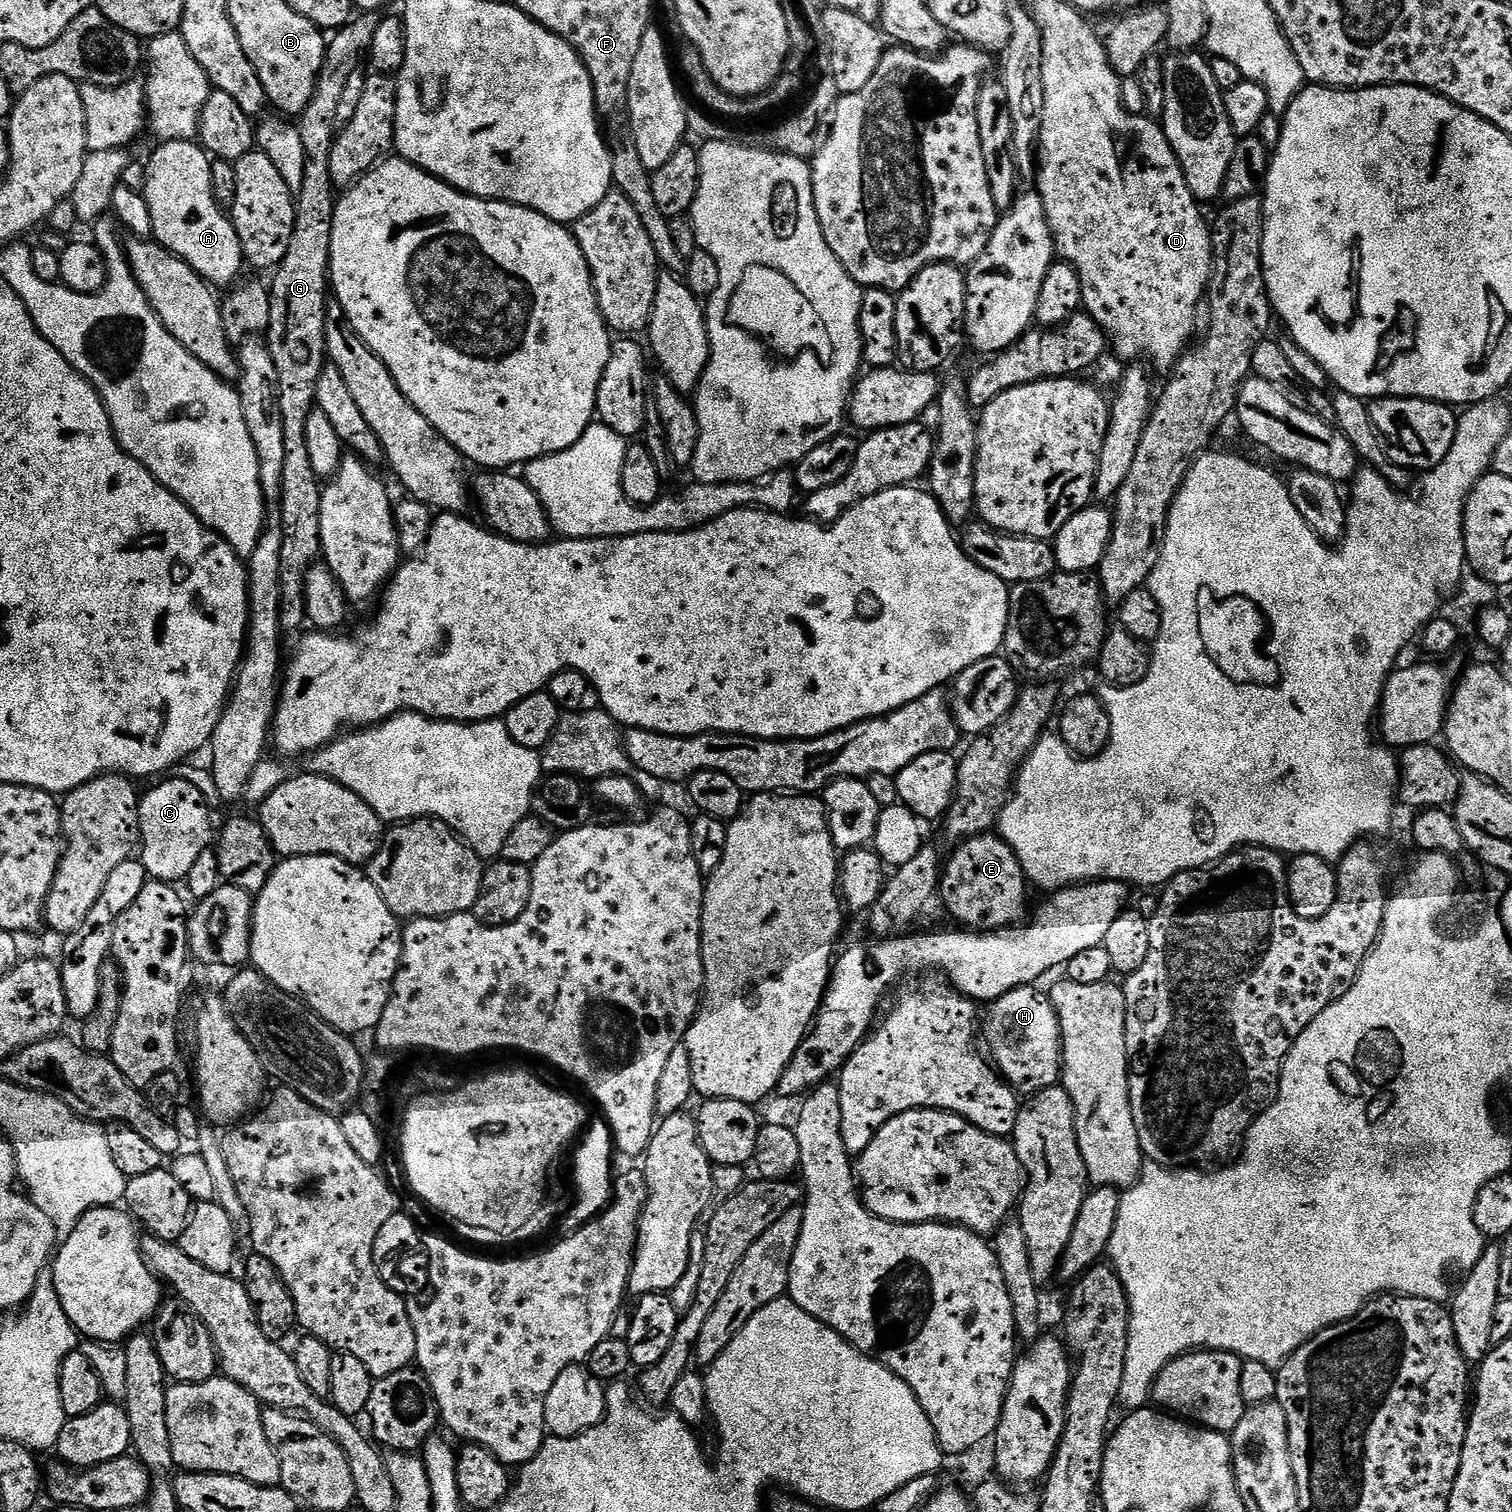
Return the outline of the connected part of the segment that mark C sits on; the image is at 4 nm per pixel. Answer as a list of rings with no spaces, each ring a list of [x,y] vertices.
[[[173,778],[173,780],[163,780],[164,779],[161,779],[159,781],[161,784],[158,785],[157,788],[150,789],[148,793],[145,791],[140,797],[140,843],[138,845],[138,859],[146,866],[146,870],[148,871],[148,875],[151,879],[163,880],[166,884],[175,885],[177,883],[176,880],[180,880],[180,882],[187,881],[190,869],[194,866],[195,860],[204,852],[209,851],[210,845],[214,840],[214,828],[212,832],[212,812],[208,809],[211,808],[209,801],[204,799],[202,790],[198,790],[198,786],[194,786],[190,782],[186,782],[185,780],[179,778]]]

